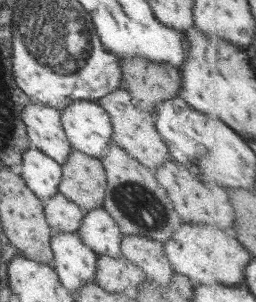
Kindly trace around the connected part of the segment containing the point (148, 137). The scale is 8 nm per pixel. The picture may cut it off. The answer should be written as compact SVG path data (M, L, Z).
M123 87L101 97L97 103L107 112L112 126L111 142L115 143L122 151L125 151L132 159L141 165L155 169L157 165L167 161L167 147L163 145L161 137L157 134L154 115L144 109L136 107L132 102L130 93Z

